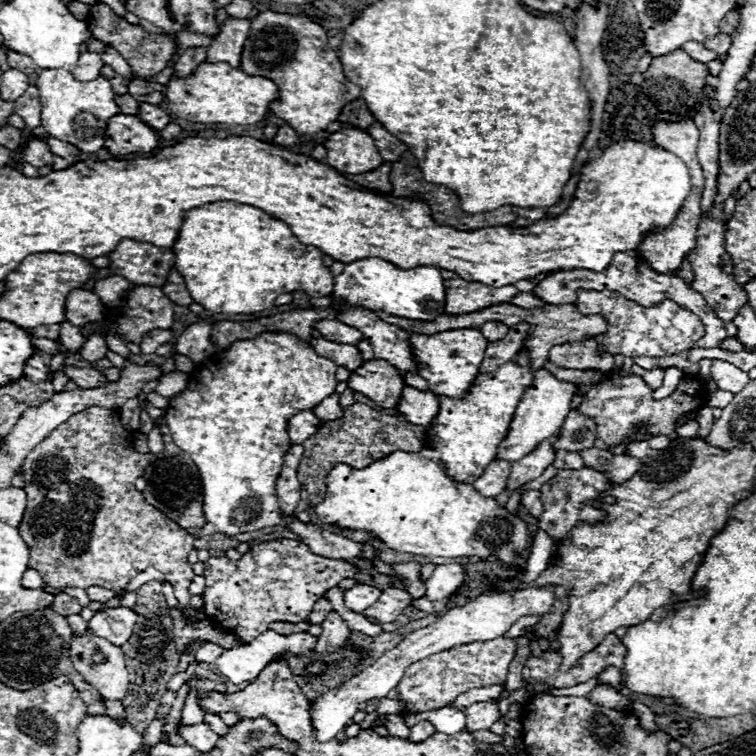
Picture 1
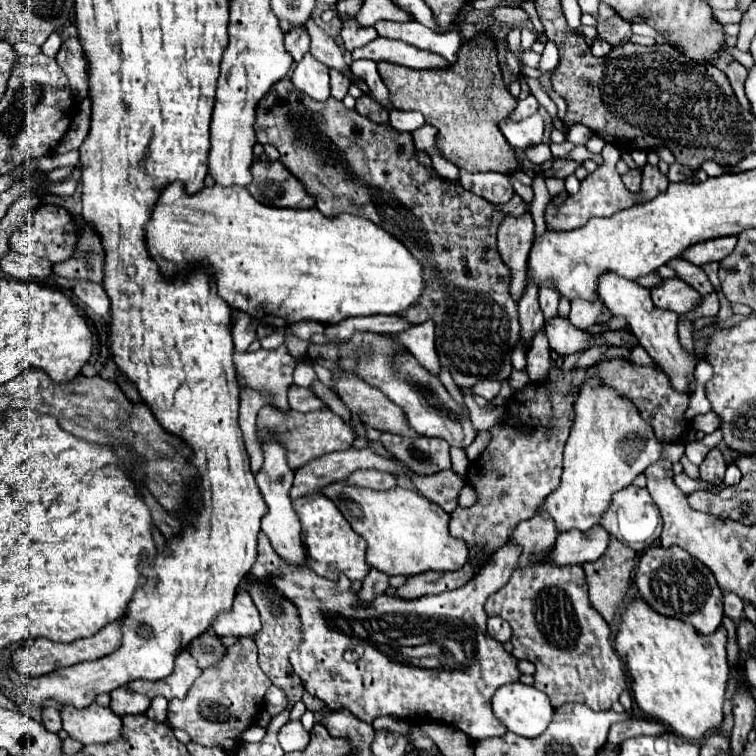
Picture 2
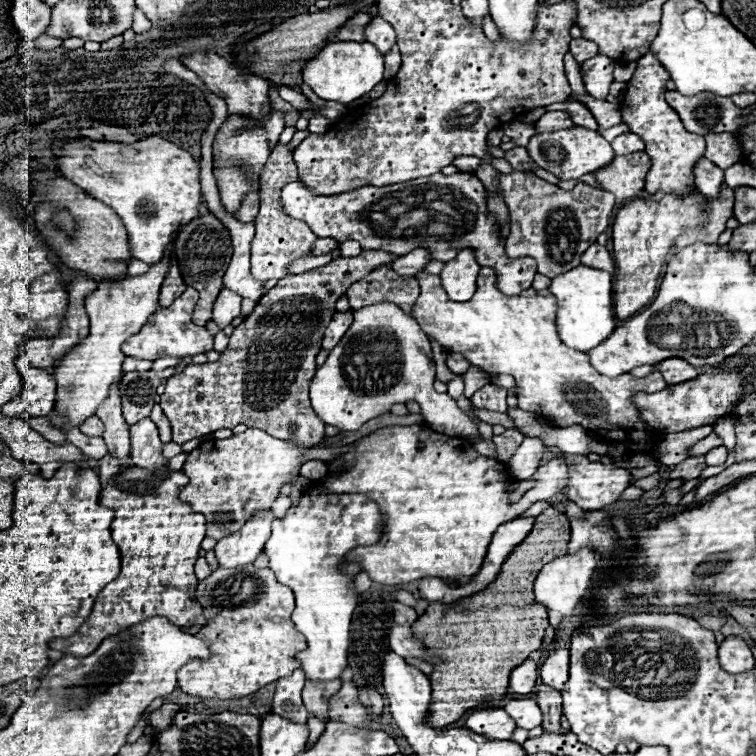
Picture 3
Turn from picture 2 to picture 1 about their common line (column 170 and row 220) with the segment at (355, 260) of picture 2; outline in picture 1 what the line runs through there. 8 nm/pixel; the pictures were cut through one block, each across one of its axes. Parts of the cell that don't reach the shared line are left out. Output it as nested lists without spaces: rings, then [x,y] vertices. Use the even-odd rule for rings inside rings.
[[[214,202],[196,210],[186,212],[184,224],[180,226],[180,234],[176,244],[172,246],[176,254],[176,270],[182,272],[186,286],[190,288],[190,296],[194,302],[204,306],[216,314],[254,314],[274,306],[274,300],[280,294],[304,290],[308,296],[322,298],[332,294],[334,278],[330,270],[322,262],[322,252],[318,248],[310,248],[298,242],[286,224],[274,220],[270,214],[242,204],[230,202]]]

